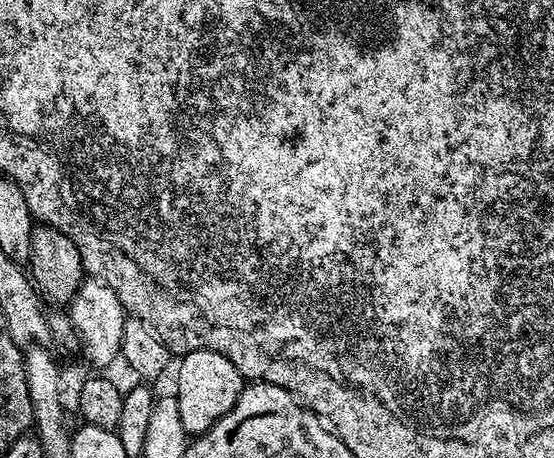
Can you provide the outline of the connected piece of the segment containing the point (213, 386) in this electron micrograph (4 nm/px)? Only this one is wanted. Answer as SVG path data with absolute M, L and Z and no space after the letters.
M196 349L184 354L180 361L175 396L179 403L183 431L186 435L200 435L207 432L216 421L223 419L231 407L235 407L243 388L243 378L231 359L210 349Z

